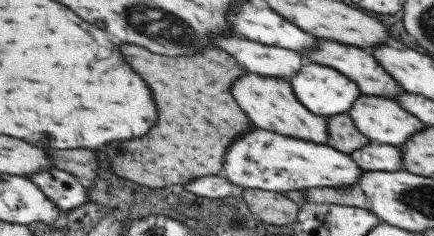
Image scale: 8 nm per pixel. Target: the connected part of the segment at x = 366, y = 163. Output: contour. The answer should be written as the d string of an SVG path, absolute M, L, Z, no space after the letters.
M368 145L350 153L363 171L398 171L402 169L400 151L392 145Z

